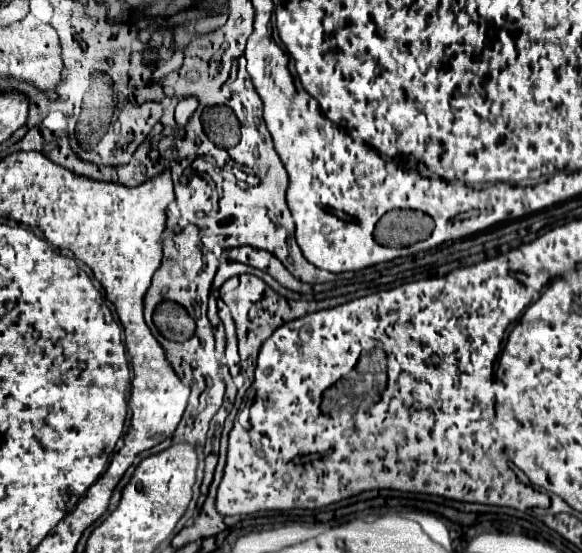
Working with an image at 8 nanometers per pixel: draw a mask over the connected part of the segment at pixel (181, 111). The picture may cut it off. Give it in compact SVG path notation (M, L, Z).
M196 98L180 100L178 106L176 106L176 122L178 122L178 126L184 126L184 122L188 122L188 118L194 114L196 108L198 108L198 100Z

